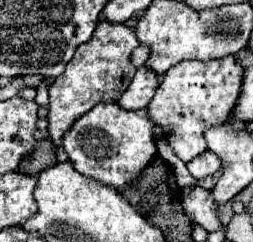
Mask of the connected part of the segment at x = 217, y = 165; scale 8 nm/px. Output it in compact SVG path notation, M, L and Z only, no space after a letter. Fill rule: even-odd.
M205 151L205 153L197 155L193 161L189 161L187 163L187 169L189 169L189 173L195 179L203 179L203 177L213 175L215 171L219 171L221 169L221 161L215 157L215 153Z

